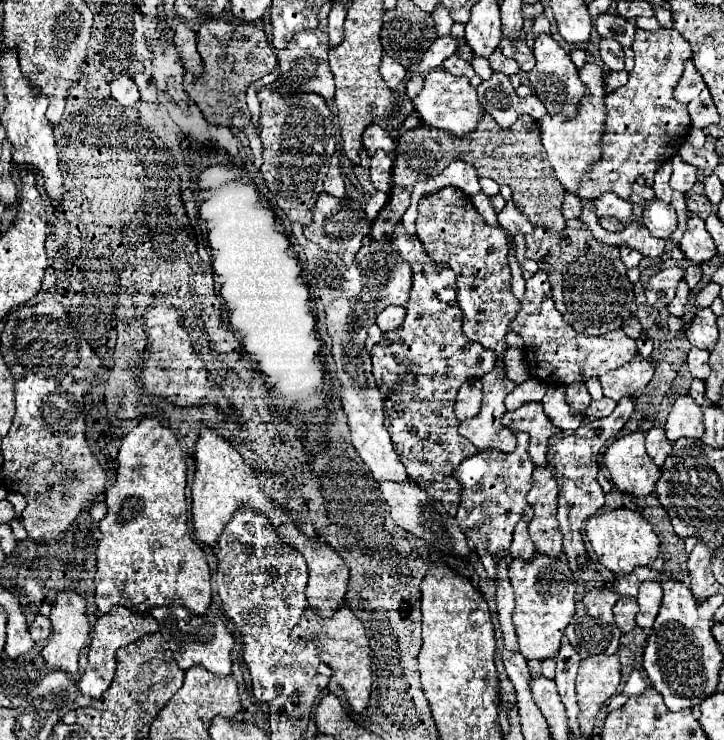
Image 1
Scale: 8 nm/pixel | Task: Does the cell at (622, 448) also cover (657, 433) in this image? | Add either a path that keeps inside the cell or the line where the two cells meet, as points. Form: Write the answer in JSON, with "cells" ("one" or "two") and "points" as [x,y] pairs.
{"cells":"two","points":[[645,433],[645,447],[648,456],[651,456],[652,462],[659,469],[661,469]]}

